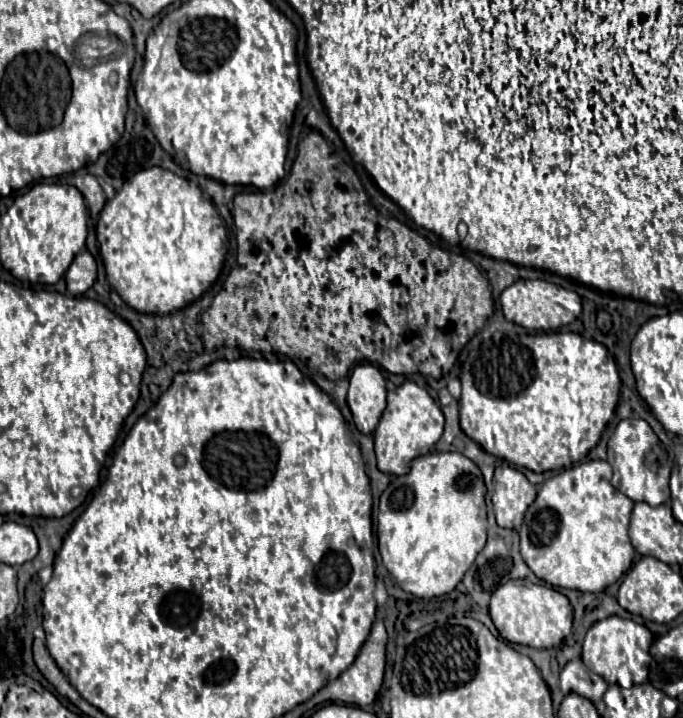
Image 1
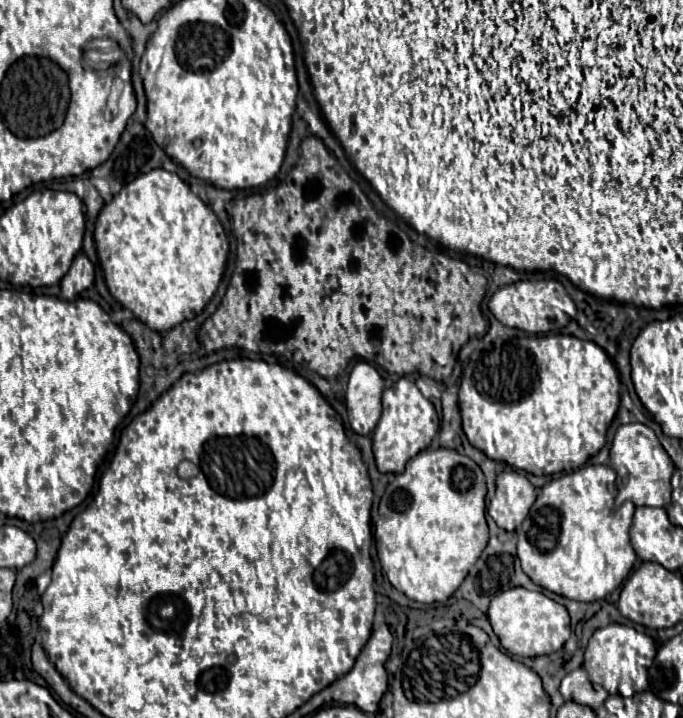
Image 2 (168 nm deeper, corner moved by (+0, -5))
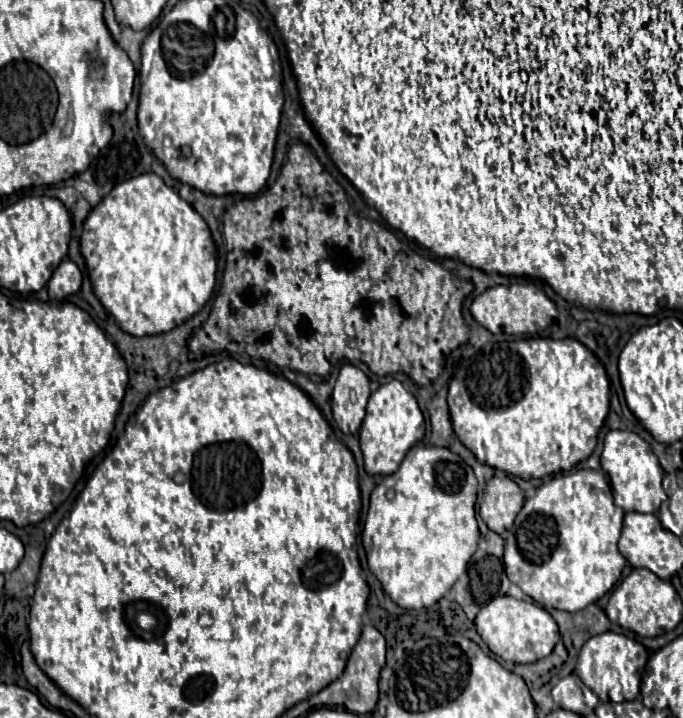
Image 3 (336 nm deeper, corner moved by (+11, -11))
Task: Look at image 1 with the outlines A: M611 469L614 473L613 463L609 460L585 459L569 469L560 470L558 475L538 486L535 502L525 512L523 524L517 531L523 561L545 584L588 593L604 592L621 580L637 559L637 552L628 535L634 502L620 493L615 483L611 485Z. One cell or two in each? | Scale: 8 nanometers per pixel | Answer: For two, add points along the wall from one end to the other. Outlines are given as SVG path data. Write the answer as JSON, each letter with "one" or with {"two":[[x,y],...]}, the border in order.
{"A":"one"}

